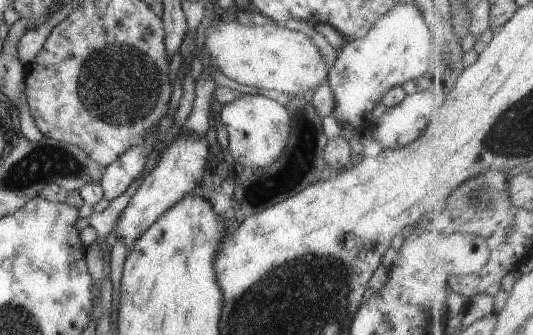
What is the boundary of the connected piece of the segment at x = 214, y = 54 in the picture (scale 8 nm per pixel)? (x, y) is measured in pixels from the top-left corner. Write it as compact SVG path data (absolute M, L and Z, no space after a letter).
M216 18L210 26L205 29L204 36L203 44L210 55L210 64L212 64L216 70L224 74L224 76L228 77L230 80L234 80L234 82L238 82L238 84L245 84L246 86L250 86L250 88L258 88L258 90L277 90L279 92L286 92L288 95L302 95L307 90L314 91L315 88L318 88L324 81L327 82L328 66L326 66L326 62L322 59L320 51L318 51L318 48L312 43L310 37L299 31L285 29L282 24L267 22L264 25L255 25L254 23L249 25L247 23L240 24L236 19L233 19L231 22L223 22Z

